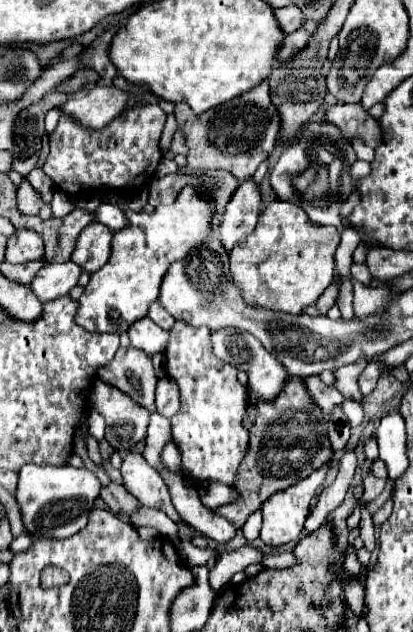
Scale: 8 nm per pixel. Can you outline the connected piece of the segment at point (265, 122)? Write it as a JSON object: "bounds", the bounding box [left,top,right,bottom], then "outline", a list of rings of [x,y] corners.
{"bounds":[175,80,279,180],"outline":[[[267,80],[265,84],[245,92],[245,96],[239,96],[235,102],[211,108],[201,116],[193,114],[185,102],[175,104],[175,118],[189,148],[187,166],[179,168],[179,174],[185,176],[199,170],[227,170],[235,178],[245,180],[253,176],[257,166],[271,154],[279,132],[279,116],[269,100]]]}

